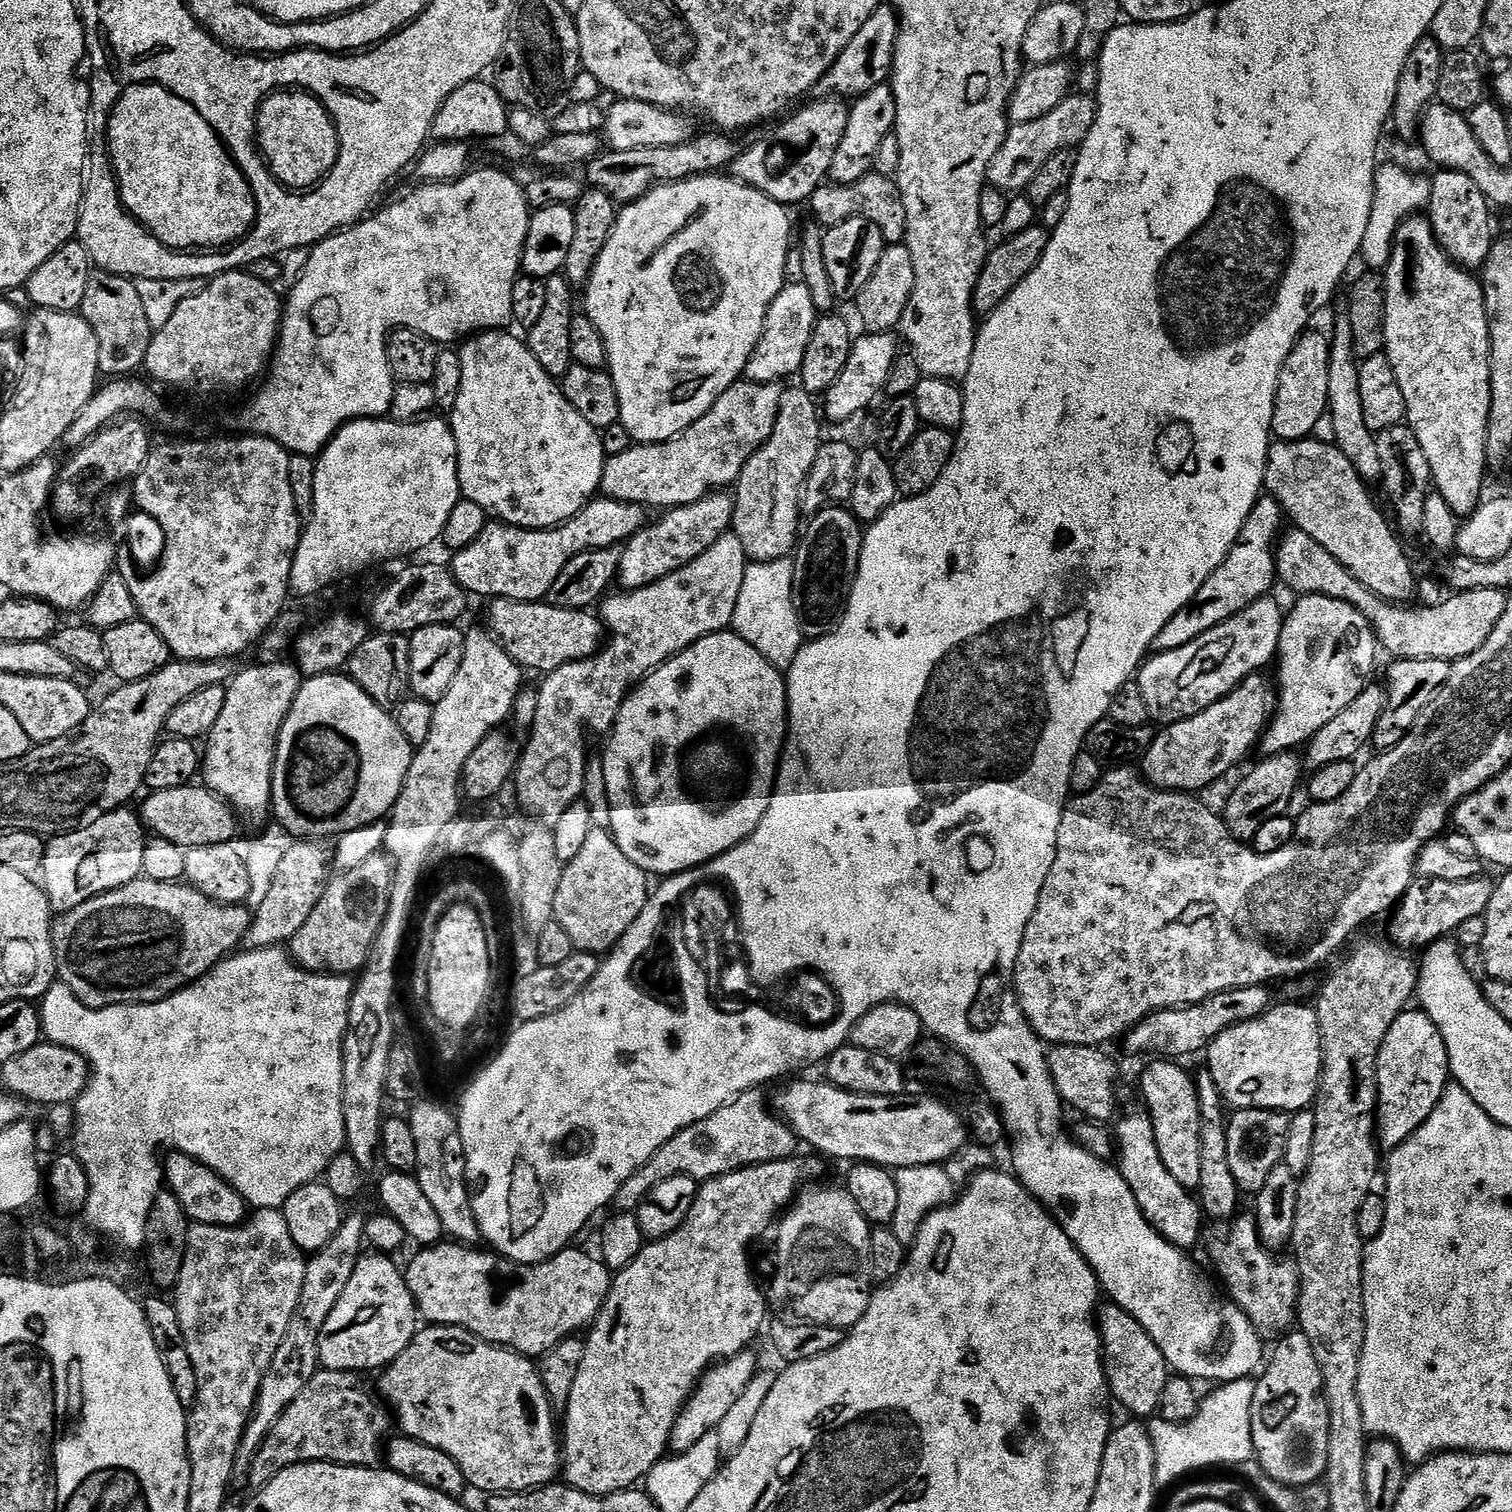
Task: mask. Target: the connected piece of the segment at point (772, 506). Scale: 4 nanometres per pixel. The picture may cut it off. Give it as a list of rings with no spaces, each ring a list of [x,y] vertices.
[[[793,386],[792,389],[789,387],[785,391],[782,402],[778,406],[778,418],[774,422],[774,430],[770,438],[748,459],[742,474],[736,479],[731,531],[734,533],[735,540],[742,542],[742,550],[746,550],[749,561],[782,560],[791,557],[797,547],[798,533],[802,528],[800,498],[804,494],[804,483],[808,480],[810,470],[818,458],[818,450],[822,443],[822,437],[820,437],[822,412],[817,401],[815,404],[812,400],[815,400],[813,393],[805,388]]]

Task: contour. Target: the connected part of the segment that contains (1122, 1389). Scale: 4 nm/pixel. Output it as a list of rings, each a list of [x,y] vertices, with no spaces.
[[[1105,1303],[1099,1309],[1098,1327],[1111,1399],[1115,1403],[1117,1400],[1126,1411],[1133,1412],[1136,1415],[1133,1417],[1155,1417],[1159,1413],[1166,1382],[1170,1378],[1170,1369],[1164,1361],[1162,1350],[1158,1350],[1156,1343],[1146,1334],[1146,1330],[1142,1330],[1135,1318],[1114,1303]]]

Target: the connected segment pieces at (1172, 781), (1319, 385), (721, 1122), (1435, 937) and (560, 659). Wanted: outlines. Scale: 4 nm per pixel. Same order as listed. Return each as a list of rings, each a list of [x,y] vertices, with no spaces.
[[[1264,674],[1248,676],[1239,687],[1233,689],[1228,696],[1214,702],[1208,709],[1194,714],[1186,720],[1167,725],[1161,736],[1153,742],[1142,756],[1143,775],[1147,783],[1169,792],[1196,794],[1199,788],[1208,788],[1215,780],[1223,778],[1227,772],[1232,772],[1252,752],[1252,747],[1261,743],[1265,728],[1268,727],[1278,699],[1277,689],[1267,680]]]
[[[1305,331],[1286,358],[1278,378],[1271,435],[1277,441],[1306,440],[1315,433],[1318,422],[1325,419],[1330,394],[1330,340],[1320,332]]]
[[[753,1090],[742,1094],[733,1104],[722,1106],[722,1110],[710,1114],[710,1118],[690,1126],[670,1142],[666,1142],[666,1146],[656,1151],[656,1157],[652,1161],[639,1168],[621,1186],[614,1201],[615,1211],[620,1214],[635,1214],[650,1190],[666,1178],[681,1175],[689,1176],[697,1182],[705,1182],[740,1168],[751,1168],[753,1164],[789,1159],[798,1148],[796,1135],[787,1124],[773,1115],[769,1105],[768,1108],[764,1105],[762,1093],[763,1091]]]
[[[1423,878],[1413,879],[1412,885],[1408,888],[1407,894],[1400,897],[1391,913],[1392,925],[1388,932],[1392,935],[1391,943],[1400,950],[1412,950],[1408,948],[1416,947],[1417,950],[1423,950],[1430,947],[1434,942],[1443,940],[1456,934],[1459,927],[1470,918],[1483,916],[1485,910],[1490,906],[1492,897],[1493,881],[1485,878],[1474,880],[1463,880],[1462,882],[1442,882],[1441,880],[1425,880]]]
[[[497,599],[493,604],[496,605],[488,616],[492,623],[491,635],[505,654],[524,670],[529,668],[532,672],[547,674],[576,660],[588,660],[600,651],[606,636],[603,623],[597,617],[595,620],[588,610],[558,610],[546,602],[521,604],[502,599]]]

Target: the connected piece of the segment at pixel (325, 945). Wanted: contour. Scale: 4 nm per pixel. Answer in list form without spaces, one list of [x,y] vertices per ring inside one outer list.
[[[372,867],[341,871],[336,874],[340,876],[333,875],[329,879],[322,902],[314,906],[314,914],[310,914],[306,926],[290,941],[290,955],[301,968],[308,972],[348,976],[359,973],[368,963],[388,913],[389,894],[383,870]]]

